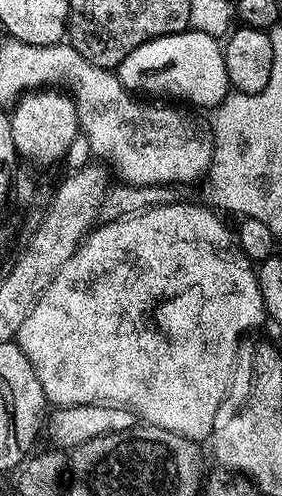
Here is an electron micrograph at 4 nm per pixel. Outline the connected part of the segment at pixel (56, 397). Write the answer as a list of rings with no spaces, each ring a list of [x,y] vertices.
[[[170,203],[168,205],[155,205],[152,209],[143,211],[134,217],[124,217],[118,221],[106,221],[98,224],[81,242],[80,247],[75,251],[75,255],[71,255],[71,259],[67,259],[67,263],[63,263],[63,267],[59,267],[59,275],[55,275],[55,279],[51,279],[51,283],[47,287],[47,291],[43,291],[43,295],[35,303],[35,307],[27,315],[27,319],[21,321],[21,326],[16,335],[17,346],[23,351],[23,355],[27,355],[27,359],[31,363],[31,367],[35,367],[35,375],[39,375],[39,383],[45,392],[46,402],[58,405],[102,405],[103,407],[123,407],[127,411],[133,413],[134,418],[140,419],[144,424],[154,425],[163,431],[171,431],[180,437],[186,437],[188,441],[204,442],[203,439],[212,438],[213,424],[215,423],[215,415],[219,411],[219,407],[223,403],[226,393],[229,391],[230,384],[233,380],[233,371],[237,363],[237,347],[241,344],[245,333],[248,329],[256,327],[260,321],[266,320],[265,308],[263,307],[263,295],[259,295],[259,283],[257,282],[257,271],[254,262],[250,261],[240,248],[235,244],[234,238],[231,236],[231,229],[228,229],[215,214],[209,209],[204,209],[201,205],[176,205]]]

